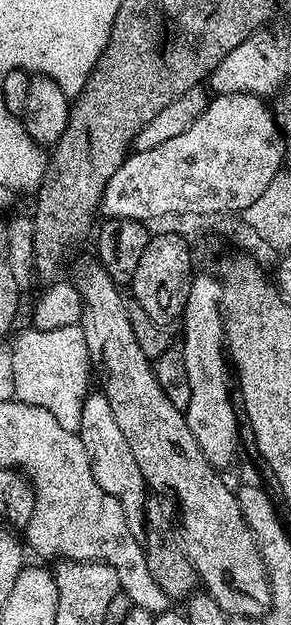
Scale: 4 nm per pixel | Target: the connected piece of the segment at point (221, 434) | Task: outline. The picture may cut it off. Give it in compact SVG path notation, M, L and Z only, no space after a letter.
M196 273L192 277L187 303L181 315L181 349L185 360L185 372L189 372L189 404L185 417L189 424L189 432L193 432L193 440L197 440L205 460L216 468L229 465L231 457L240 449L238 430L241 423L231 402L232 387L227 386L229 362L225 357L222 296L223 284L214 273Z

